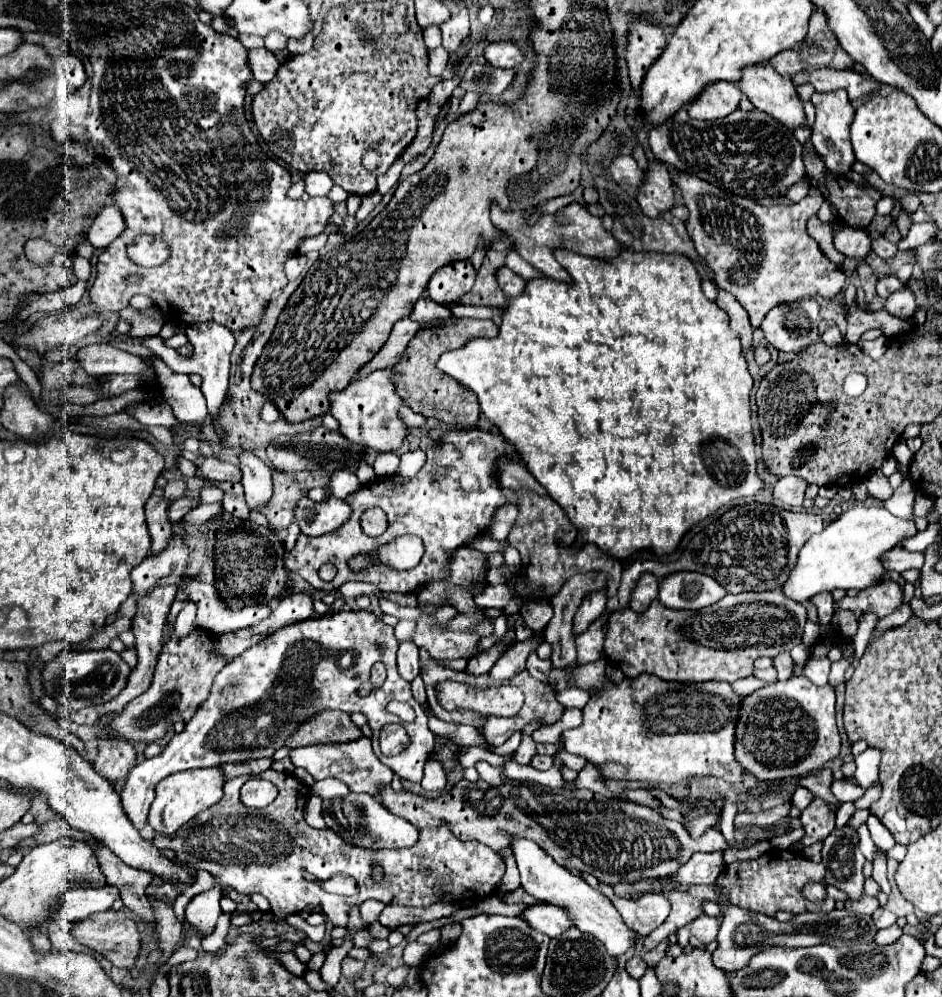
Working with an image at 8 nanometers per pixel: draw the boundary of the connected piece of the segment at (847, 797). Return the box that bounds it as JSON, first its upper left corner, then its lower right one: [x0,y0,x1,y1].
[831,779,865,803]

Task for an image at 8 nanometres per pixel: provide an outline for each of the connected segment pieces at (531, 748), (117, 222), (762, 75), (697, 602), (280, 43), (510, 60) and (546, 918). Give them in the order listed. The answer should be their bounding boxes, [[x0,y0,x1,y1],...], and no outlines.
[[513,721,541,765],[87,205,125,247],[737,63,805,129],[659,571,727,609],[265,31,287,53],[485,41,523,67],[519,903,573,937]]

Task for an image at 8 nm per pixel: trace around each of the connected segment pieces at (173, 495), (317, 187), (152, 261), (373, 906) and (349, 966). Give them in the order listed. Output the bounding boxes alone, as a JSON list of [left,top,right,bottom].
[[163,477,185,501],[305,171,333,197],[129,235,169,267],[361,899,385,925],[341,957,365,979]]

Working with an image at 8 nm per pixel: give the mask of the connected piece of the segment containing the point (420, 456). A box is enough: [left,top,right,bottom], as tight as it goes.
[397,447,425,477]

